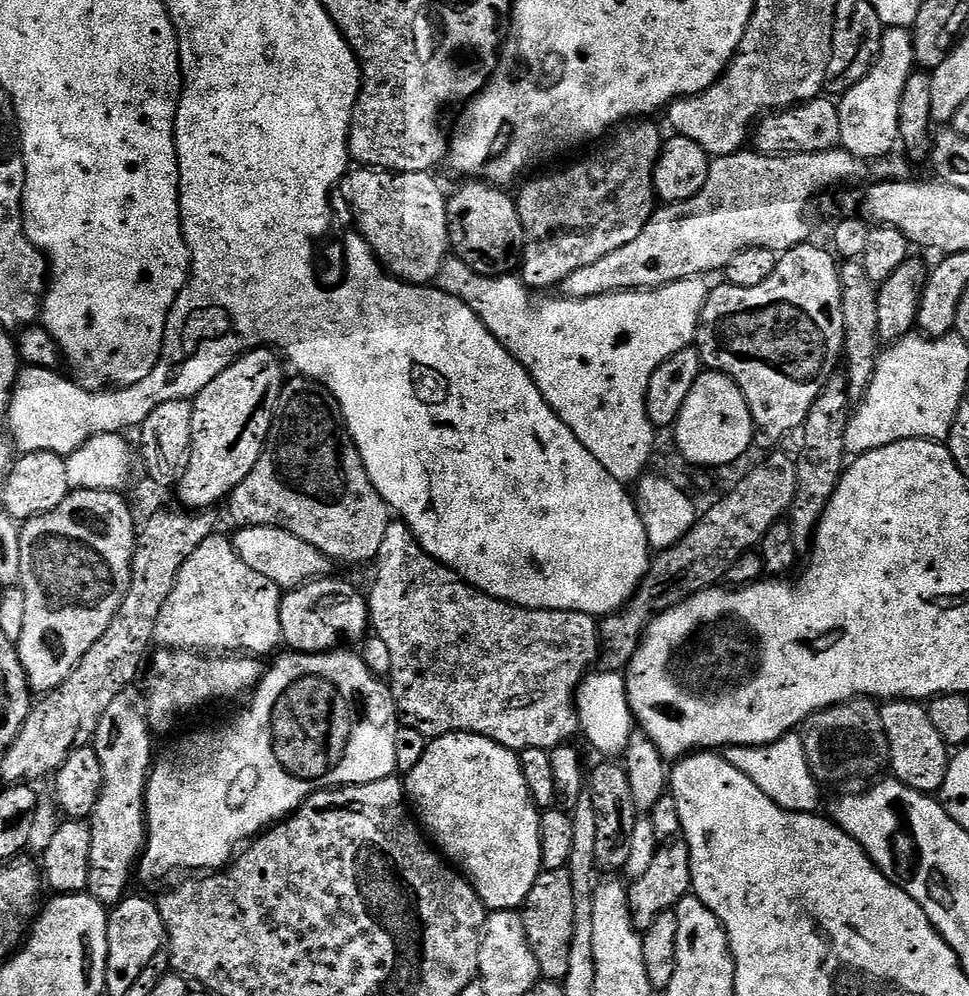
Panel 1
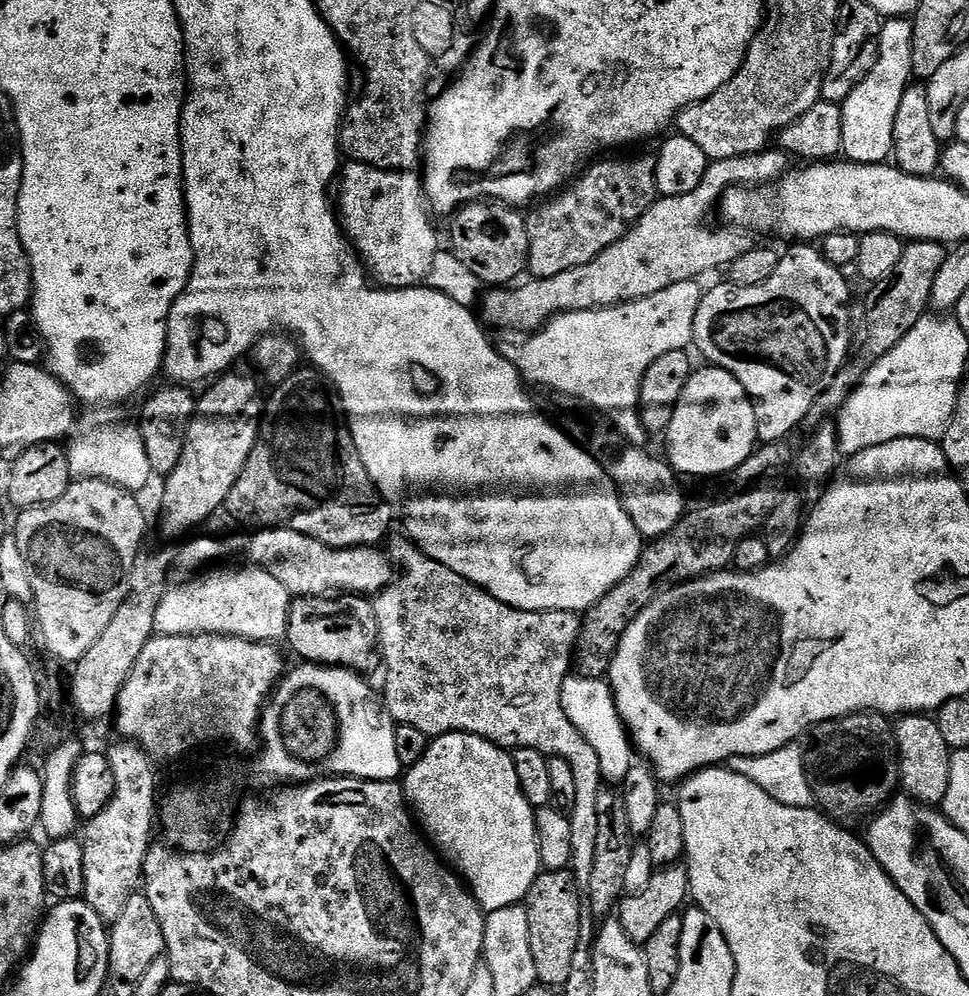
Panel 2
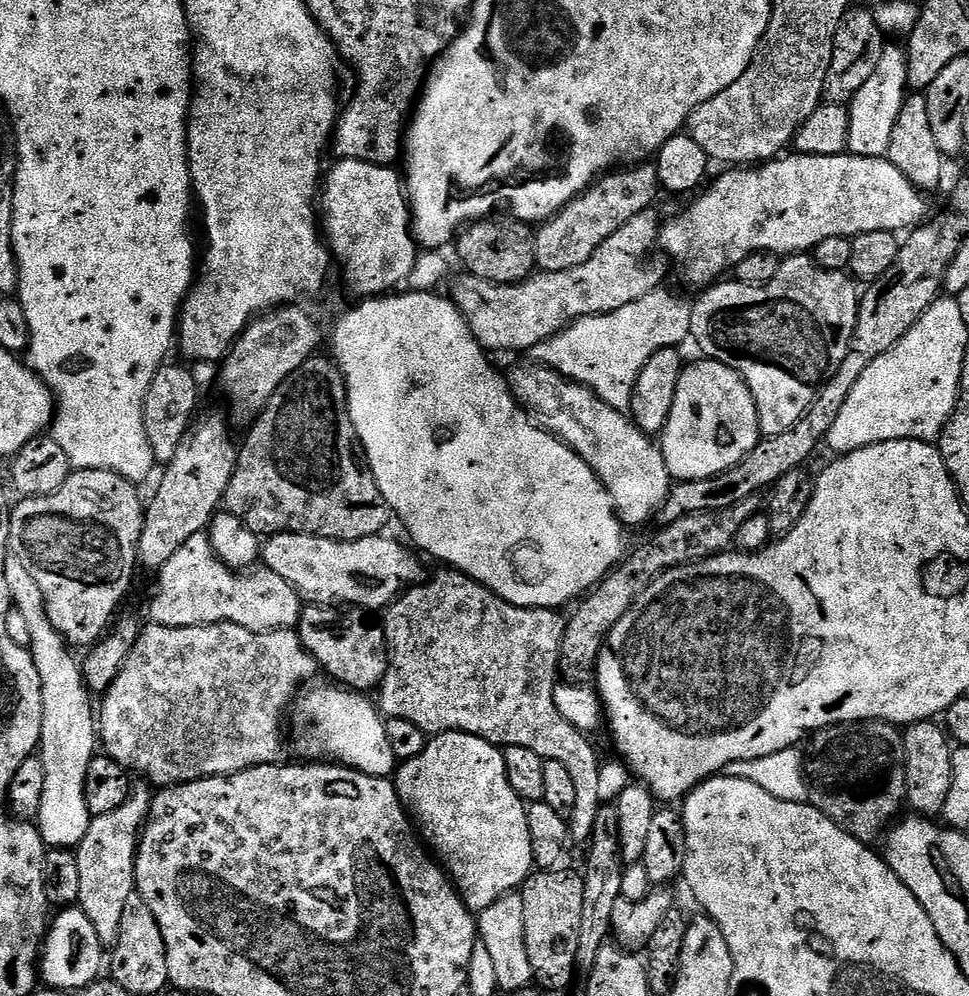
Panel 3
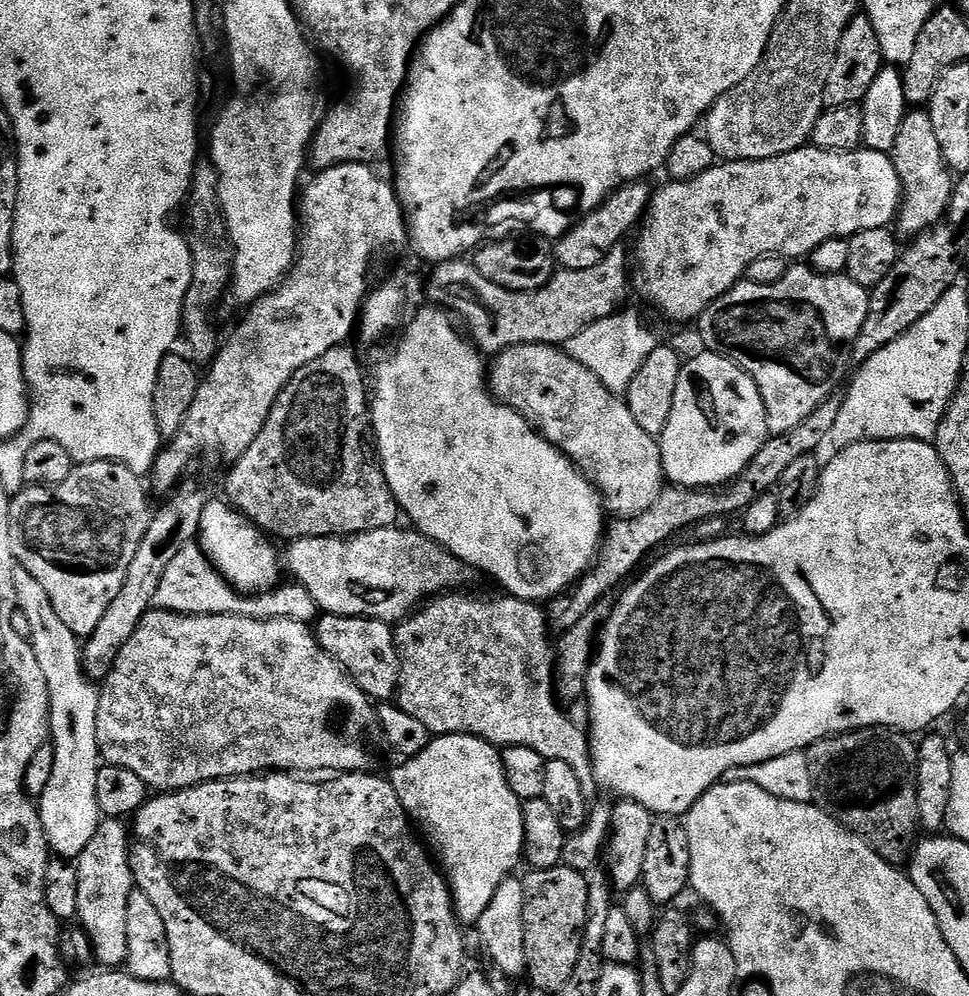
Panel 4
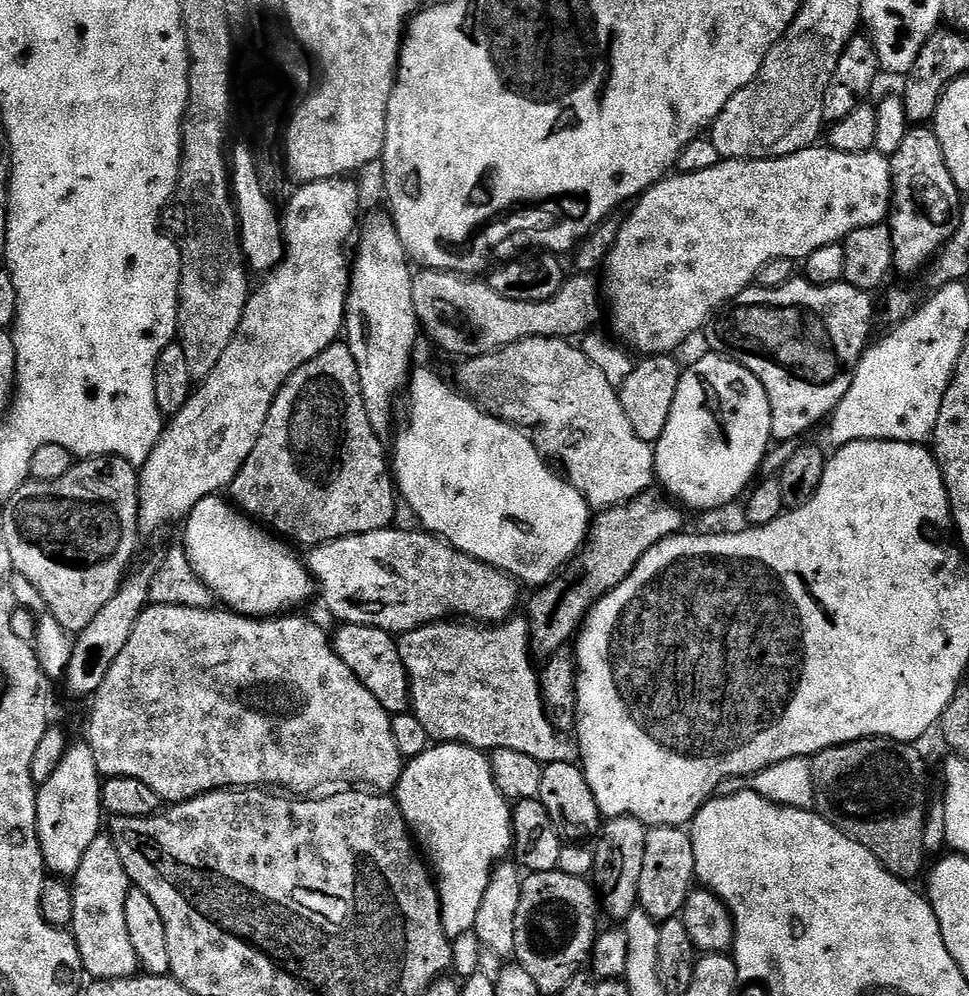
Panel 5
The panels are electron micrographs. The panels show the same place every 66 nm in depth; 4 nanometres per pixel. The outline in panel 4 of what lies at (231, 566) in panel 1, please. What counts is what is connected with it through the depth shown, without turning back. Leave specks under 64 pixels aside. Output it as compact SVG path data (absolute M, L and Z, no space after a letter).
M192 541L182 550L178 550L178 555L171 560L170 566L166 569L166 574L162 574L162 580L158 582L158 590L154 594L154 605L162 612L177 612L183 616L244 616L252 617L255 620L277 620L286 619L292 621L302 621L304 623L313 623L319 615L319 608L304 587L288 582L286 586L279 585L266 592L255 594L237 593L227 580L217 571L208 561L208 557L203 549Z

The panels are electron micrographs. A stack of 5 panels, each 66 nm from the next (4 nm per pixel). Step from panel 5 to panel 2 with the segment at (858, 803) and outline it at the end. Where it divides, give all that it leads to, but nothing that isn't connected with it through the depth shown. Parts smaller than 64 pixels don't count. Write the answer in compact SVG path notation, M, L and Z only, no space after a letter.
M856 712L852 716L827 720L811 729L807 740L808 744L803 745L804 765L812 799L831 819L844 826L867 821L897 795L901 787L899 758L889 717L879 712Z

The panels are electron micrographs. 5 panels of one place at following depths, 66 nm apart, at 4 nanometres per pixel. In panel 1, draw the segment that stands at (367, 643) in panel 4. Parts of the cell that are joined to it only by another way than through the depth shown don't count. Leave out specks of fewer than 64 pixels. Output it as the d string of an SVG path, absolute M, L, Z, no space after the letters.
M317 578L285 591L280 597L281 634L283 643L293 652L330 652L341 646L356 646L364 635L369 635L368 601L365 593L352 584L333 578Z

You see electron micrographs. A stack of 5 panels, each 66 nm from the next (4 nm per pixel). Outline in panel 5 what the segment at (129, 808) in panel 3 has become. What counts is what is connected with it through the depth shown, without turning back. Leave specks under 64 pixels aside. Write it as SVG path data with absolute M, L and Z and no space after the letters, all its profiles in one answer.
M101 834L90 842L90 850L82 856L82 866L78 866L76 875L71 877L72 893L74 894L74 918L70 925L72 937L76 939L78 954L84 963L85 973L92 980L117 980L137 975L141 971L140 959L134 950L134 942L130 942L130 930L126 930L126 894L130 881L122 866L122 858L118 854L118 846L112 841L111 835Z

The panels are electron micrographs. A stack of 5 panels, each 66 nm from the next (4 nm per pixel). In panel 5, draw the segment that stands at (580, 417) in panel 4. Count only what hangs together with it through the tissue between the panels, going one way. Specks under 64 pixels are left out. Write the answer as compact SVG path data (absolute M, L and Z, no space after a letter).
M531 336L513 344L507 344L505 348L500 348L496 352L487 352L481 356L469 356L461 363L464 365L457 370L455 383L458 385L459 391L463 392L469 400L475 402L478 407L492 416L497 416L499 420L505 420L515 428L527 432L532 437L532 445L545 457L551 458L553 461L561 460L564 463L565 470L563 469L563 471L566 473L567 479L575 484L577 490L584 495L584 501L587 502L589 509L612 508L615 504L625 504L636 496L643 496L651 489L648 487L656 480L654 448L653 445L642 442L642 438L638 438L638 434L634 434L634 426L630 426L629 420L626 419L626 410L622 410L617 385L612 384L610 378L606 378L606 374L602 374L602 370L598 370L598 366L594 366L594 362L590 362L583 347L576 345L575 348L572 344L575 343L571 339L558 336Z

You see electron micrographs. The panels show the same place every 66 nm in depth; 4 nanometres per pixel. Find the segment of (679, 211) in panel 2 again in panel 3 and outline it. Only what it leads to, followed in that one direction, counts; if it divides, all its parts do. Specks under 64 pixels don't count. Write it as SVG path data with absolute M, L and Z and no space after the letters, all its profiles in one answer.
M650 207L630 218L622 230L610 234L610 238L594 250L590 262L582 262L582 266L574 266L574 270L537 271L520 284L495 284L486 282L486 278L463 274L451 281L450 299L464 315L477 342L489 353L527 353L551 336L557 336L568 325L582 318L622 310L622 306L646 298L646 294L663 285L660 284L664 280L663 266L648 256L657 251L662 227L656 211L655 207Z

